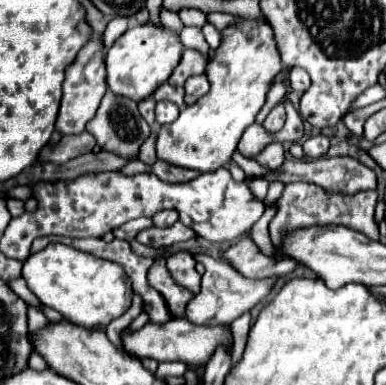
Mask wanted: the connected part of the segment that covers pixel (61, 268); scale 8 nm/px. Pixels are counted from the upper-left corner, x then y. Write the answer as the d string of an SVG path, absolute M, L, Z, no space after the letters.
M49 244L45 250L31 254L23 264L23 278L41 304L55 308L77 326L107 326L129 310L133 288L125 270L109 260L75 250L65 244Z

